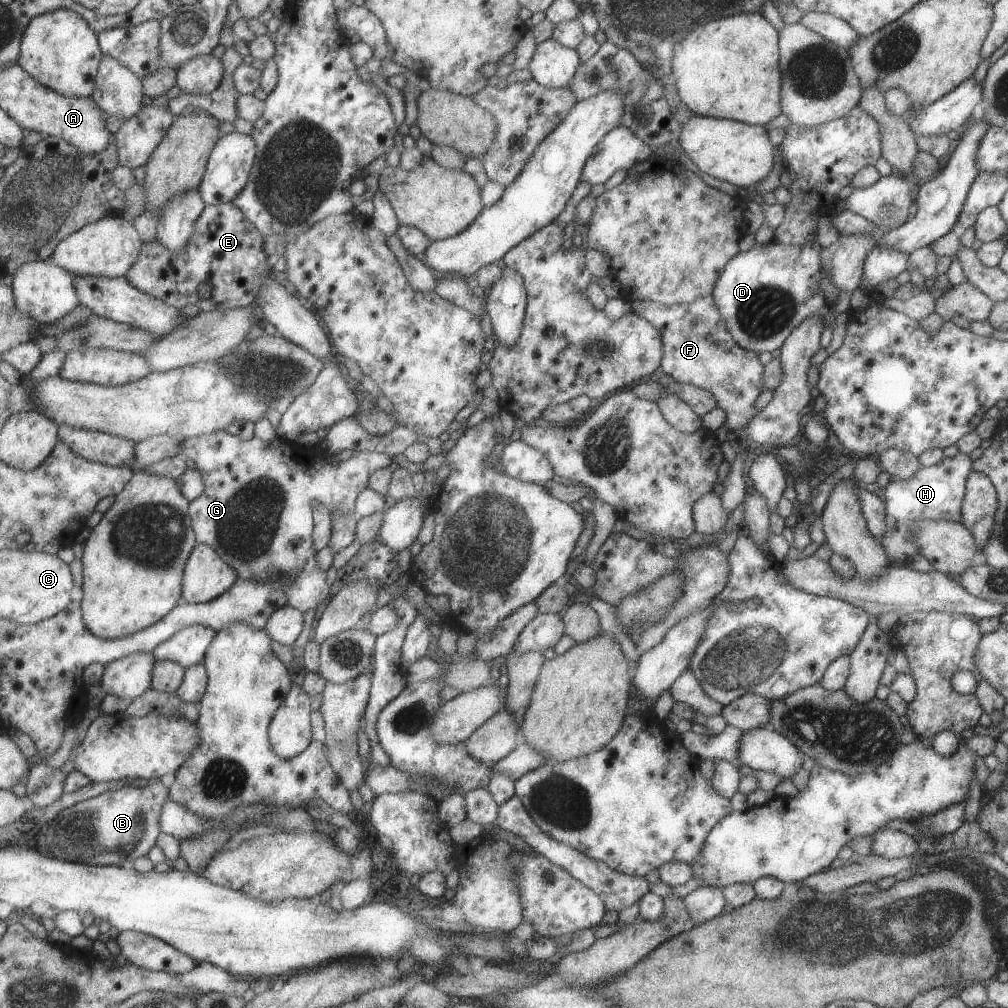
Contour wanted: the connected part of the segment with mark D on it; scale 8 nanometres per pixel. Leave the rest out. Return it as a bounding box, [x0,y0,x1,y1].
[711,241,834,355]

